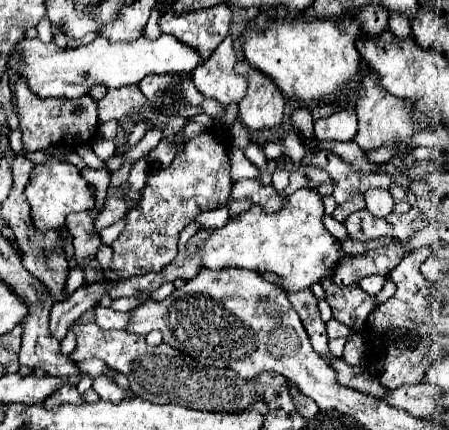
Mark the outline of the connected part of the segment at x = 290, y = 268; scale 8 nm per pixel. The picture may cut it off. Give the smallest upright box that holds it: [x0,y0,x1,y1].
[190,189,344,291]

